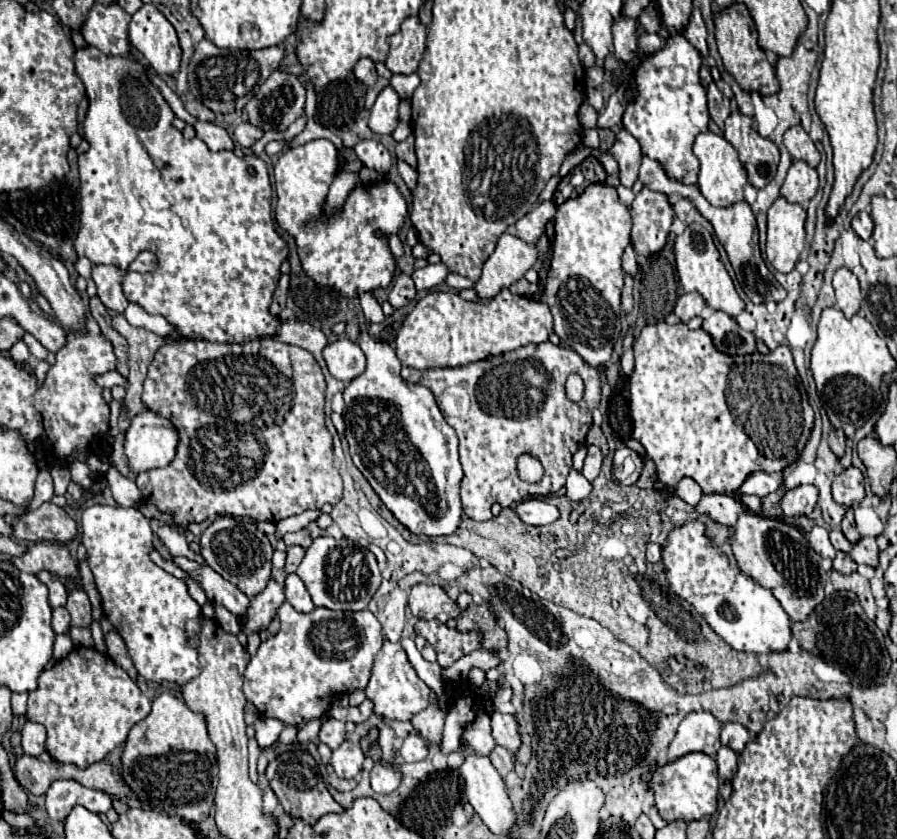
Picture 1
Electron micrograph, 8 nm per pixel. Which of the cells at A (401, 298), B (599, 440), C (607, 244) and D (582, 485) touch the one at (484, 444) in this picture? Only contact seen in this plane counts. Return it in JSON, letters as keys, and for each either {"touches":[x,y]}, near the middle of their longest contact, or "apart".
{"A":"apart","B":{"touches":[586,433]},"C":{"touches":[580,357]},"D":{"touches":[567,476]}}

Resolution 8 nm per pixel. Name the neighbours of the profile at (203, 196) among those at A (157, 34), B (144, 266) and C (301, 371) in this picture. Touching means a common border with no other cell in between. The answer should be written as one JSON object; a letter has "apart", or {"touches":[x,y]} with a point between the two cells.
{"A":{"touches":[145,61]},"B":{"touches":[144,272]},"C":{"touches":[225,343]}}

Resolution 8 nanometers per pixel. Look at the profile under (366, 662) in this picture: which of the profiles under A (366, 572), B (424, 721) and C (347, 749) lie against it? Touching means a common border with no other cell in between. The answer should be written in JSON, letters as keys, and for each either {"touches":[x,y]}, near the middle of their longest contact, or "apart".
{"A":{"touches":[340,610]},"B":"apart","C":"apart"}

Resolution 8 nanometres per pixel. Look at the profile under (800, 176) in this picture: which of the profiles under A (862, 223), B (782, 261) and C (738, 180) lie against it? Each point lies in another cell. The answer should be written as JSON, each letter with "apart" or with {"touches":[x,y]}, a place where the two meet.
{"A":"apart","B":{"touches":[791,202]},"C":"apart"}

